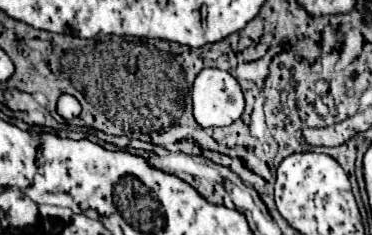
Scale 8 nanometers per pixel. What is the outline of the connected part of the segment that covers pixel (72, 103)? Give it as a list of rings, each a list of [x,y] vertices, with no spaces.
[[[63,94],[63,96],[59,98],[59,102],[57,102],[57,112],[59,112],[65,120],[71,120],[71,118],[75,118],[75,116],[81,114],[81,104],[79,104],[79,100],[75,100],[75,96]]]

